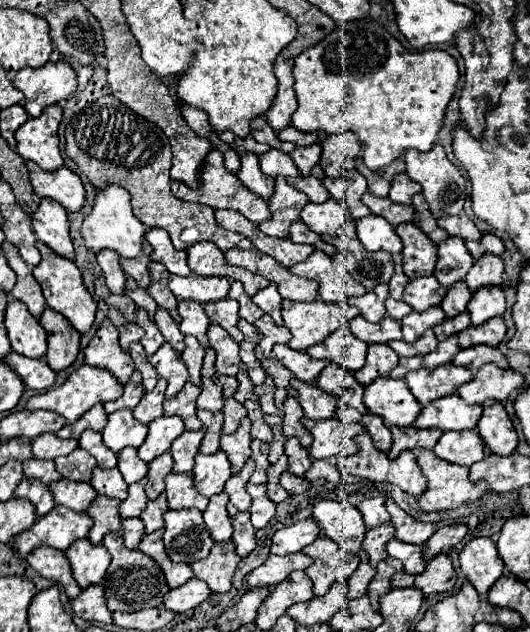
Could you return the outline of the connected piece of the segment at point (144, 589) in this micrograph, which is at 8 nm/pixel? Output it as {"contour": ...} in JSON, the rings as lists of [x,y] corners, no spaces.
{"contour":[[[106,533],[102,539],[102,545],[108,549],[112,563],[104,575],[104,591],[110,611],[140,611],[146,607],[162,607],[162,597],[166,591],[170,591],[166,577],[158,563],[144,555],[140,549],[128,549],[122,541],[120,533]]]}

